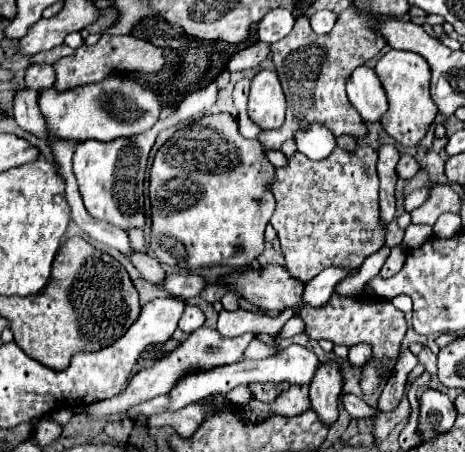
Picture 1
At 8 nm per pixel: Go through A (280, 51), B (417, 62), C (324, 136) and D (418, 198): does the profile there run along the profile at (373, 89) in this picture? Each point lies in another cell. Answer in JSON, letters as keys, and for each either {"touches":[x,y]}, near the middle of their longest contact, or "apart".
{"A":{"touches":[348,96]},"B":{"touches":[384,91]},"C":"apart","D":"apart"}

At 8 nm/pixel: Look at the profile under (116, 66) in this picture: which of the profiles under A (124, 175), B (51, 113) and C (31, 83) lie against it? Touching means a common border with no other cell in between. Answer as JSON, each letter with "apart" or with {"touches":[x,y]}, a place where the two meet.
{"A":"apart","B":{"touches":[85,83]},"C":{"touches":[54,75]}}

